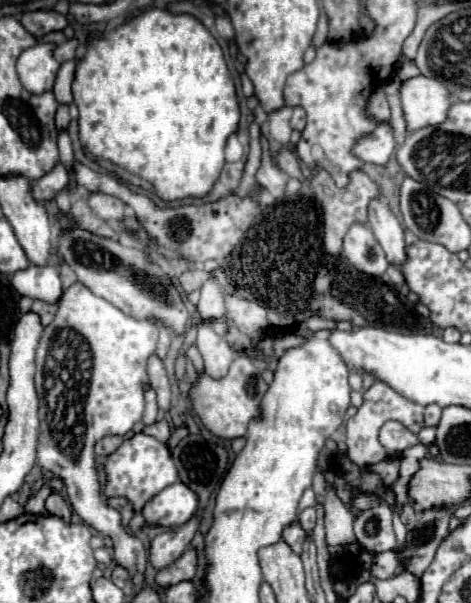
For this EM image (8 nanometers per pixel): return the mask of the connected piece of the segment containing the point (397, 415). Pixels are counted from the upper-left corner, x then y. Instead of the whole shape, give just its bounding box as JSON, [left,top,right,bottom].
[346,380,424,464]

